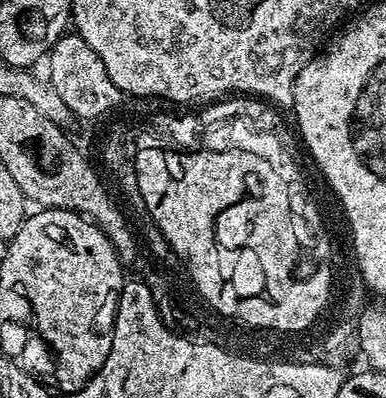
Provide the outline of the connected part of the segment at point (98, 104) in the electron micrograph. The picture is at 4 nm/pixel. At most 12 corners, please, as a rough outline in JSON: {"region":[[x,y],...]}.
{"region":[[64,34],[49,55],[52,84],[79,121],[124,100],[84,38]]}

